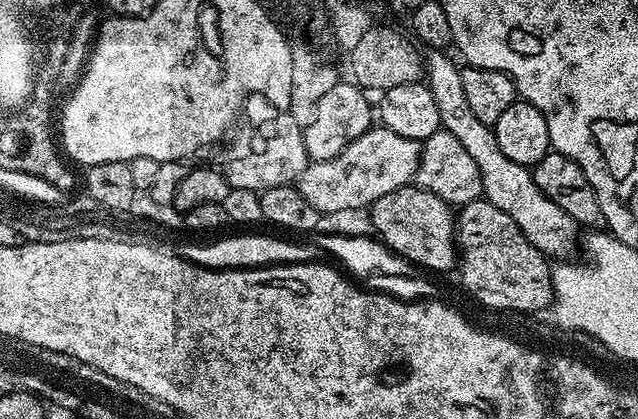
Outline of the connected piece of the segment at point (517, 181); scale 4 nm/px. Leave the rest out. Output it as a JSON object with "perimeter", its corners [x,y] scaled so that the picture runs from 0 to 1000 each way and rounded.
{"perimeter":[[[691,117],[665,124],[665,186],[676,212],[676,232],[682,232],[682,253],[688,260],[688,289],[694,310],[718,329],[726,356],[745,379],[752,413],[755,468],[779,499],[795,508],[813,537],[826,575],[839,587],[839,594],[845,594],[854,616],[870,623],[897,616],[911,575],[911,544],[906,532],[839,442],[831,401],[790,375],[771,301],[752,289],[734,248],[726,215],[723,160],[710,153],[697,129]]]}

